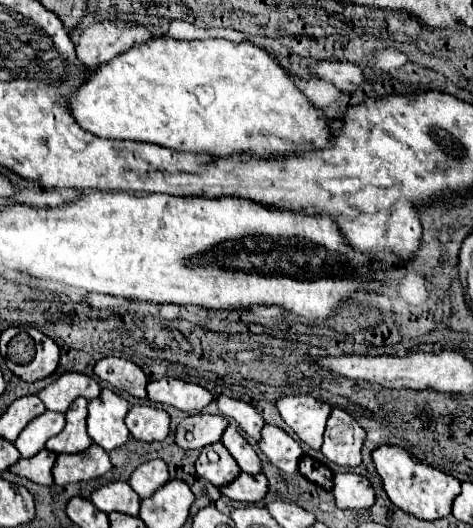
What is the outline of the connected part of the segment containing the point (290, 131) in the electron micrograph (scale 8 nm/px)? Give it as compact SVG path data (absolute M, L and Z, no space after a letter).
M154 36L142 46L132 46L126 54L90 70L86 80L70 94L68 110L82 130L100 138L152 142L172 150L216 156L230 156L234 152L286 156L324 148L330 140L328 122L318 118L310 100L296 88L276 60L250 42L234 44L216 38L174 40Z

